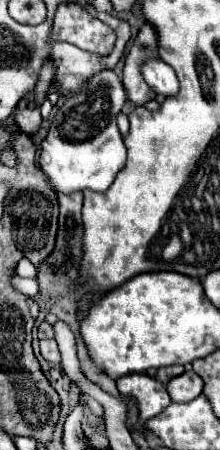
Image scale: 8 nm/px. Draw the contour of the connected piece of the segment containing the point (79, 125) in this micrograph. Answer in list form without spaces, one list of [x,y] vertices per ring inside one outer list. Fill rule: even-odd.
[[[101,70],[59,106],[47,138],[43,140],[43,154],[39,154],[39,164],[51,188],[65,194],[85,188],[105,192],[113,184],[127,157],[123,137],[117,128],[117,116],[125,102],[127,96],[121,78],[113,70]]]

